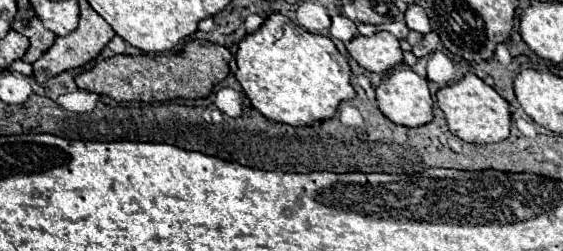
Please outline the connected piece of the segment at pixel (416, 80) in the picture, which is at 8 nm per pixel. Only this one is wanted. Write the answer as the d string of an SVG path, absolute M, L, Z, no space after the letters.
M396 68L388 76L382 78L380 86L376 88L376 104L388 120L392 120L398 126L406 126L406 128L428 124L434 118L434 110L432 110L434 102L428 90L428 80L418 76L410 68Z

